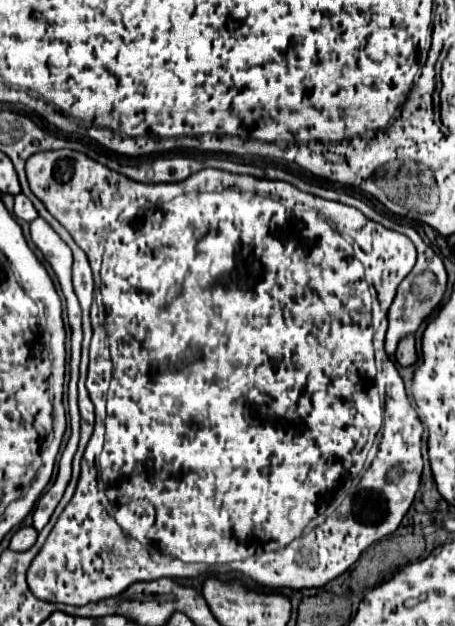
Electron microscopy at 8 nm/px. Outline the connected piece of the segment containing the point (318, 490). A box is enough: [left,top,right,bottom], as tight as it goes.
[26,149,424,607]

